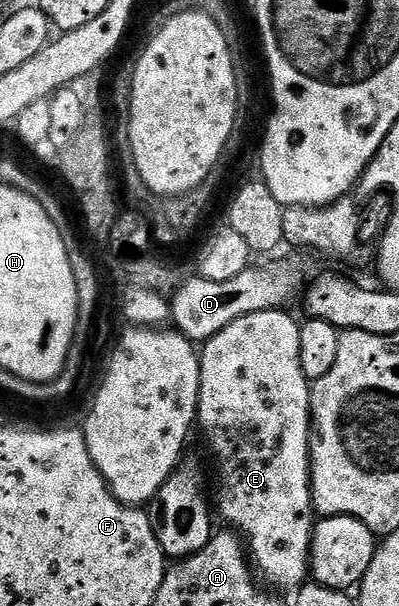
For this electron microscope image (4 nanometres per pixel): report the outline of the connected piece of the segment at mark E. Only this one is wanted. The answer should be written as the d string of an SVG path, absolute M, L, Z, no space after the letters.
M276 310L274 312L254 312L253 314L245 314L241 318L237 318L237 322L229 322L229 326L225 326L225 330L221 330L213 339L206 341L202 345L201 355L199 358L199 369L201 370L201 378L199 379L199 410L197 413L197 424L203 432L207 435L207 444L211 447L211 456L215 459L215 472L219 475L219 508L217 504L217 512L228 520L226 522L232 529L238 530L241 533L242 539L245 541L246 547L249 549L250 559L253 561L254 567L259 568L276 584L274 587L279 588L292 588L298 590L308 583L309 573L311 570L311 539L315 533L315 525L317 523L317 513L315 511L315 499L311 496L311 389L313 387L312 381L307 379L305 370L303 369L303 359L301 358L301 334L299 329L301 327L300 321L294 320L290 316L290 311Z

